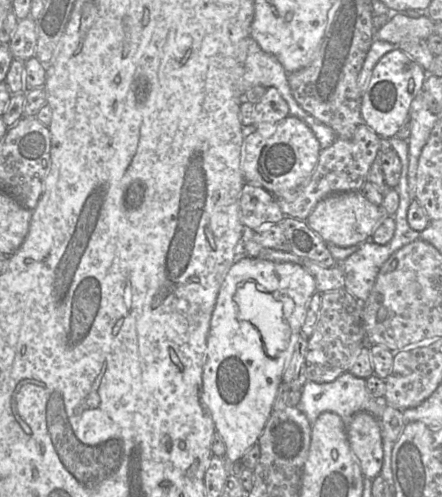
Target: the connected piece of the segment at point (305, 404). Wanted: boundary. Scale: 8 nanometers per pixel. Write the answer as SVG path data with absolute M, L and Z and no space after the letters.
M349 372L343 373L331 382L307 381L301 389L301 394L301 399L296 407L305 414L311 424L323 412L338 414L344 419L346 425L348 425L349 419L358 412L367 412L380 420L385 408L388 406L385 397L375 397L368 391L366 379L356 377Z

